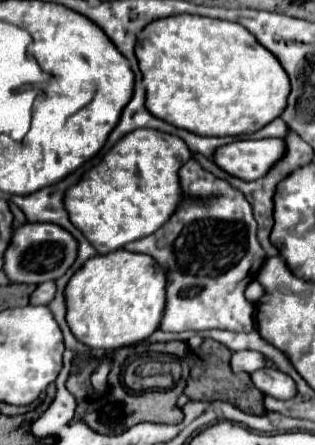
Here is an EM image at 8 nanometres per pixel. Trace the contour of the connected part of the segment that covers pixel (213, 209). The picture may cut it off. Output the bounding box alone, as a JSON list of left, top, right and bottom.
[125,159,265,333]

